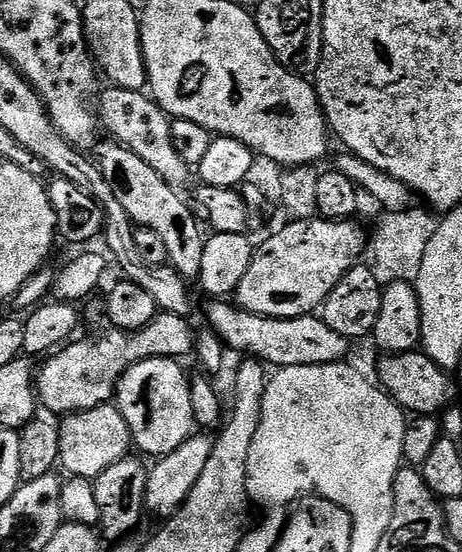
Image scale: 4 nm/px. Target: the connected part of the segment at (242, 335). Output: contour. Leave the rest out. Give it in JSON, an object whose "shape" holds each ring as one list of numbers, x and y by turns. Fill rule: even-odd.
{"shape":[[213,301,206,309,208,326,217,332,226,348,246,351,246,356,260,361,273,369,295,365,327,365,348,360,350,340,344,339,331,325,327,325,316,314,294,319,272,319,271,316,253,315,229,301]]}

